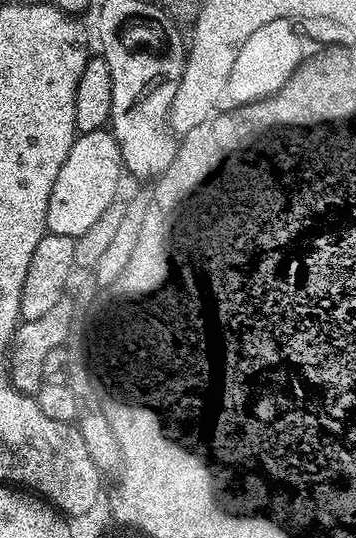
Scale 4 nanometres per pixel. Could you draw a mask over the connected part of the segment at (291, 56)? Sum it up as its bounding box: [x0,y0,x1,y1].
[226,19,303,105]

